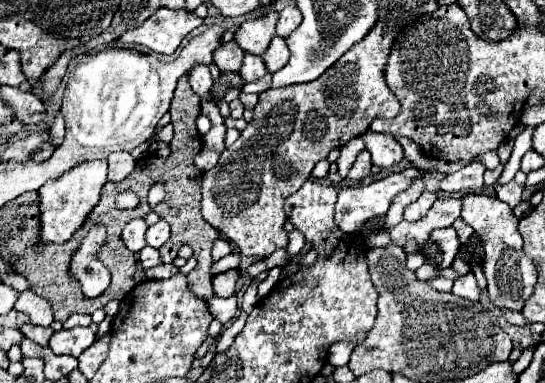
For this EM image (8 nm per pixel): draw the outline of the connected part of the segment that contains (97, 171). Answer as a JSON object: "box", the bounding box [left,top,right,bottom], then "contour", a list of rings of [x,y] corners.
{"box":[38,160,106,242],"contour":[[[88,160],[64,172],[56,180],[48,180],[44,188],[38,190],[40,194],[40,228],[42,228],[42,242],[66,242],[70,236],[82,226],[88,212],[96,206],[100,198],[100,190],[106,182],[106,160]]]}

